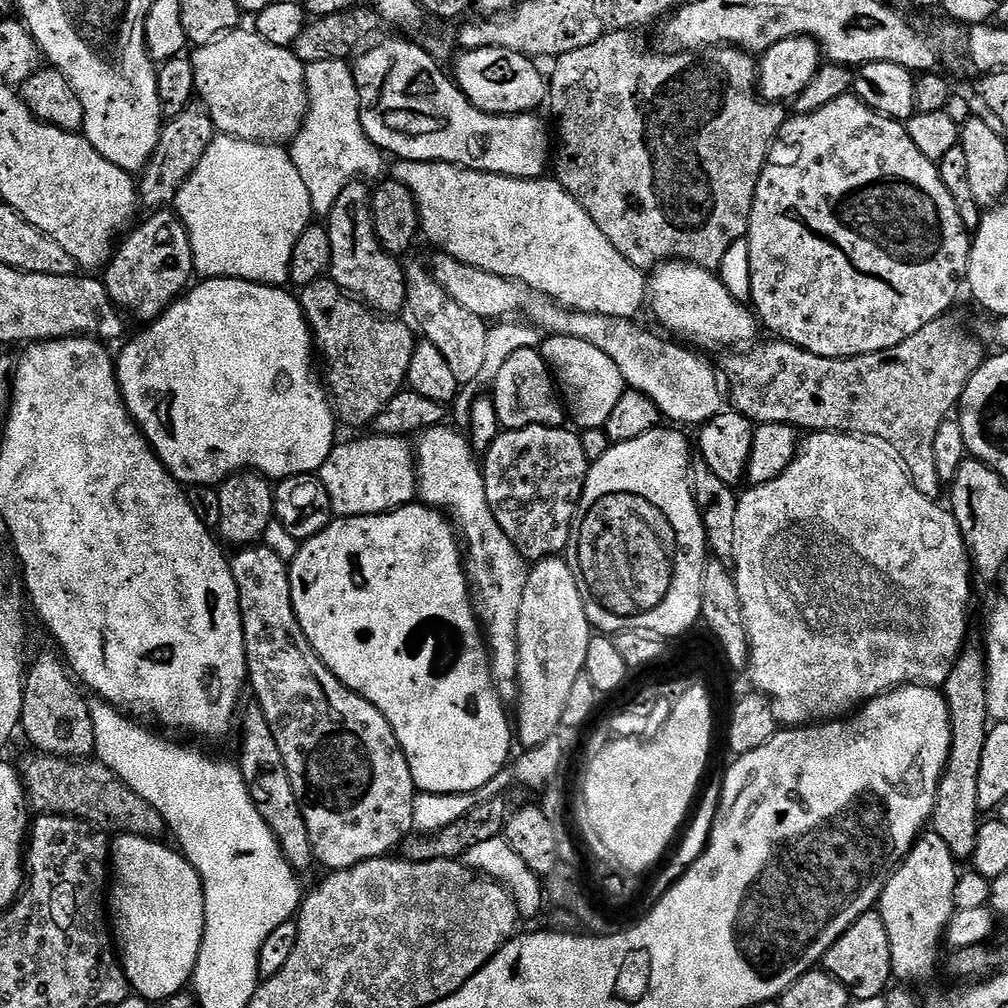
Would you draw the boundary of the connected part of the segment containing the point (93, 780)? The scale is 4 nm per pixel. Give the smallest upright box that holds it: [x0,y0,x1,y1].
[22,755,165,838]

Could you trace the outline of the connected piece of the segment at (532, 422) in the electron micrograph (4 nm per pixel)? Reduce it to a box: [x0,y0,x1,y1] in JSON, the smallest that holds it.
[492,348,566,430]

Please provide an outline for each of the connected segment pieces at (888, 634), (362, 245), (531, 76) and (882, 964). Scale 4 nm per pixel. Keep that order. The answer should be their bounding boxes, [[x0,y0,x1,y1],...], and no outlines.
[[732,431,972,726],[326,182,407,316],[454,47,548,116],[822,911,894,1001]]

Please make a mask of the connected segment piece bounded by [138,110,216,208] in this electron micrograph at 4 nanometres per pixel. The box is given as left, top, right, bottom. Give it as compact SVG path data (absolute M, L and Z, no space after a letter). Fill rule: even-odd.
M187 110L180 115L169 119L163 125L157 148L155 148L152 157L139 177L138 189L141 203L145 207L146 205L152 206L150 208L163 207L165 205L163 204L164 202L171 203L175 199L181 185L183 185L185 180L187 180L196 168L198 162L200 162L204 152L206 152L215 135L216 129L207 113L204 113L203 111L199 110L199 112L194 112L194 110Z

